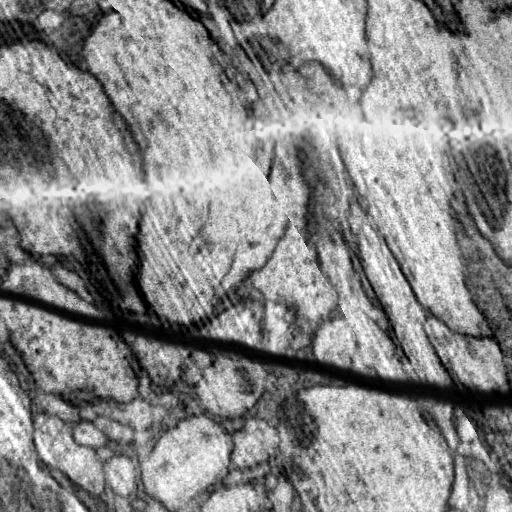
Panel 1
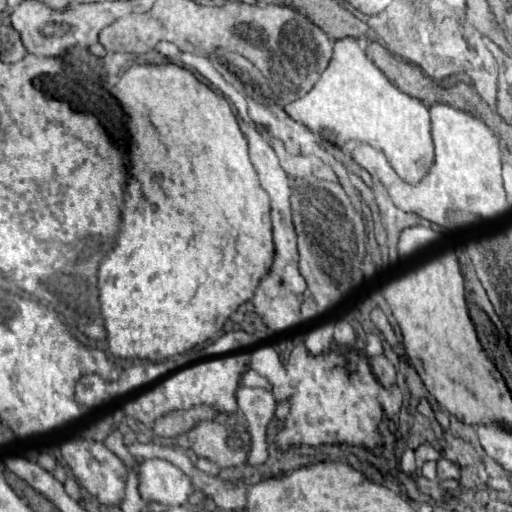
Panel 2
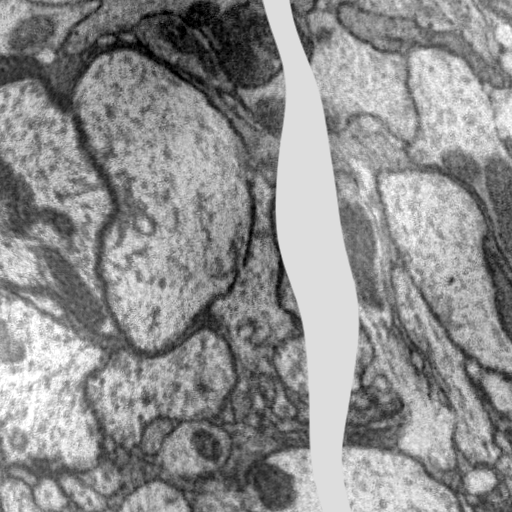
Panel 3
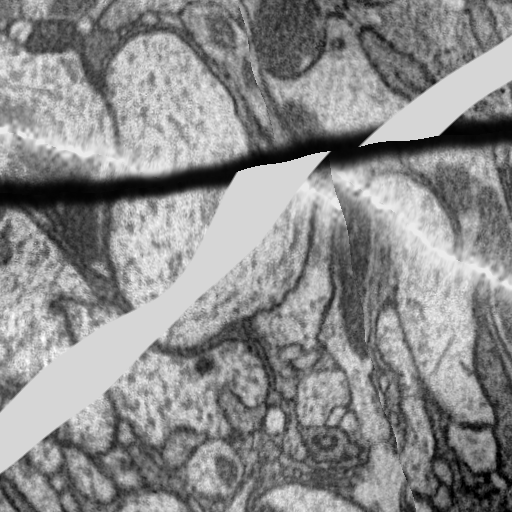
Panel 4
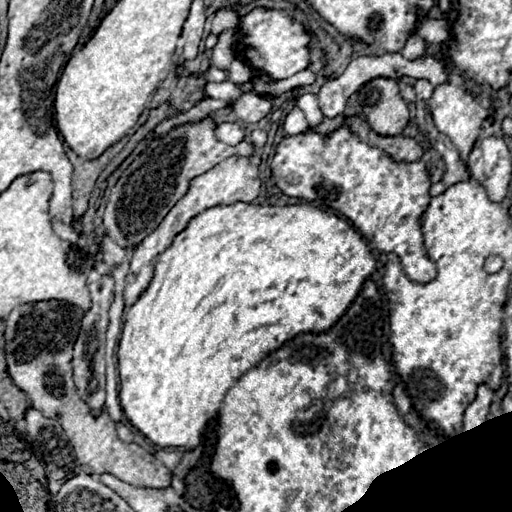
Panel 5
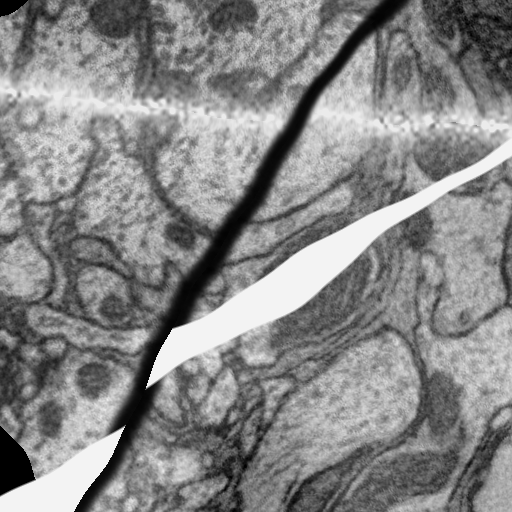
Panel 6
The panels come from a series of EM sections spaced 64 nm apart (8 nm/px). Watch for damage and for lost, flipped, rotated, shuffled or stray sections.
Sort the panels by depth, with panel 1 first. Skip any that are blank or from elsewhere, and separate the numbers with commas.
1, 3, 4, 6, 5, 2

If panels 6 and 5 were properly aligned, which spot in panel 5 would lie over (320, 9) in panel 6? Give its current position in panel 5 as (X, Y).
(218, 442)

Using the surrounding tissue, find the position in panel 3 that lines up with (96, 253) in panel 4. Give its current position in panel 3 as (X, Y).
(97, 318)

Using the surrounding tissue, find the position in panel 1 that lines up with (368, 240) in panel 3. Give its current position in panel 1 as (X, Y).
(329, 183)

